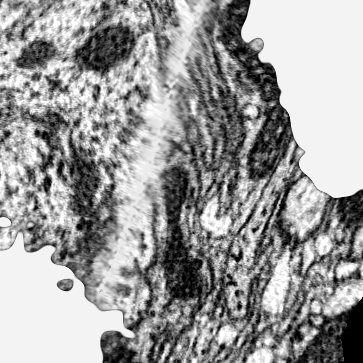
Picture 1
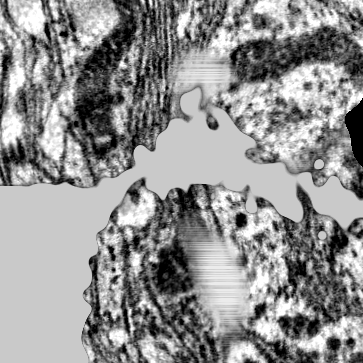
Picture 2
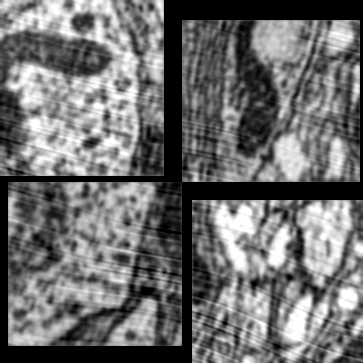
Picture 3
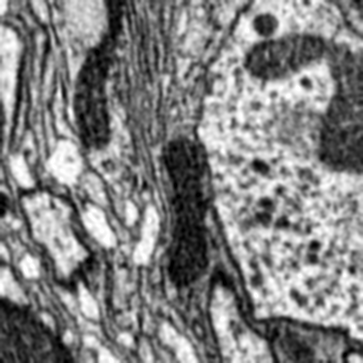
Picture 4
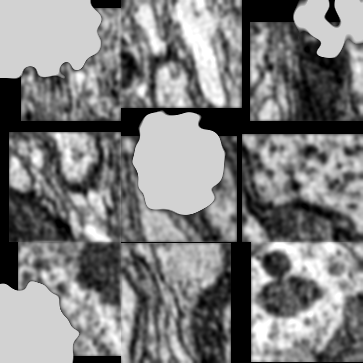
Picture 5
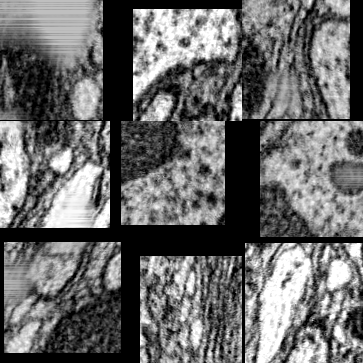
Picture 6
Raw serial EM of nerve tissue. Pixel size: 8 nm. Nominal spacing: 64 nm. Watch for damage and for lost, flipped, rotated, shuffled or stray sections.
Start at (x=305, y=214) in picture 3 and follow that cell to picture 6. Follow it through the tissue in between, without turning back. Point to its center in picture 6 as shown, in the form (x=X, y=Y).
(x=53, y=264)

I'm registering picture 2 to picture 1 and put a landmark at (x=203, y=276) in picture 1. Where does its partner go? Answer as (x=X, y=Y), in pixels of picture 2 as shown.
(x=150, y=268)

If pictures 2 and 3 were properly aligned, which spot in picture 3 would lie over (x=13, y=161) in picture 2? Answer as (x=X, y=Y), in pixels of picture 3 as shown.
(x=335, y=177)

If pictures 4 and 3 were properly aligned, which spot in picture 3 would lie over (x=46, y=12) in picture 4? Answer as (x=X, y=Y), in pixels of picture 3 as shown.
(x=319, y=42)

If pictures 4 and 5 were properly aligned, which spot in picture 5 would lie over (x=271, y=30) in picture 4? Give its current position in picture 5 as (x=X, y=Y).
(x=281, y=270)

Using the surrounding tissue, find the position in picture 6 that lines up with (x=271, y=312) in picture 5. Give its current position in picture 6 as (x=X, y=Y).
(x=362, y=194)

